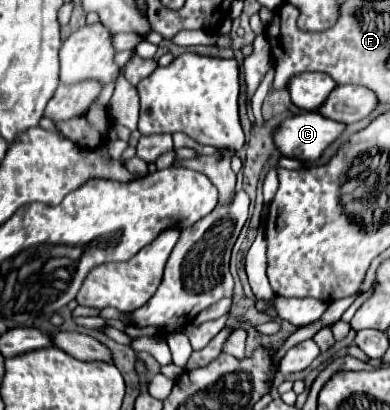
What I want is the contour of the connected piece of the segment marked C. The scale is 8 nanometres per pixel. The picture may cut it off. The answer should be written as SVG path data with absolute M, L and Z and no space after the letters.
M319 112L295 114L279 126L275 144L283 156L299 162L315 162L323 150L345 132L345 128L345 124L325 118Z

